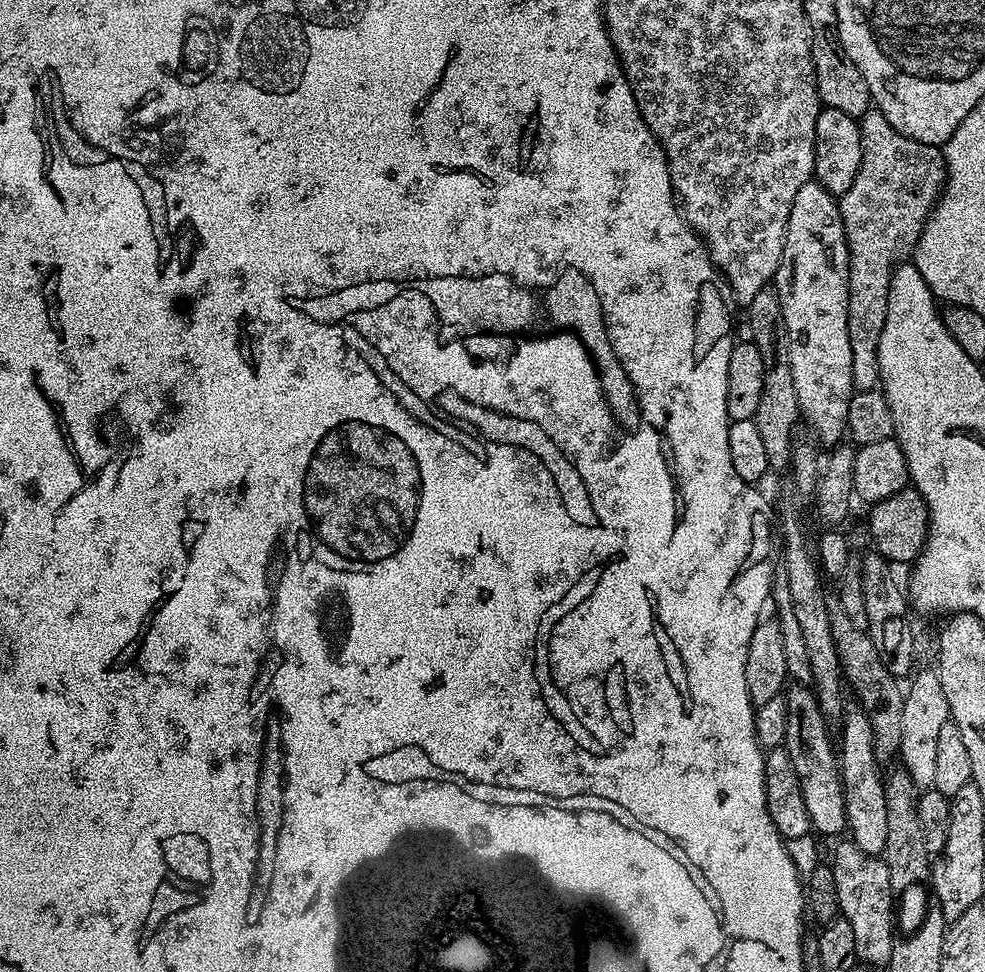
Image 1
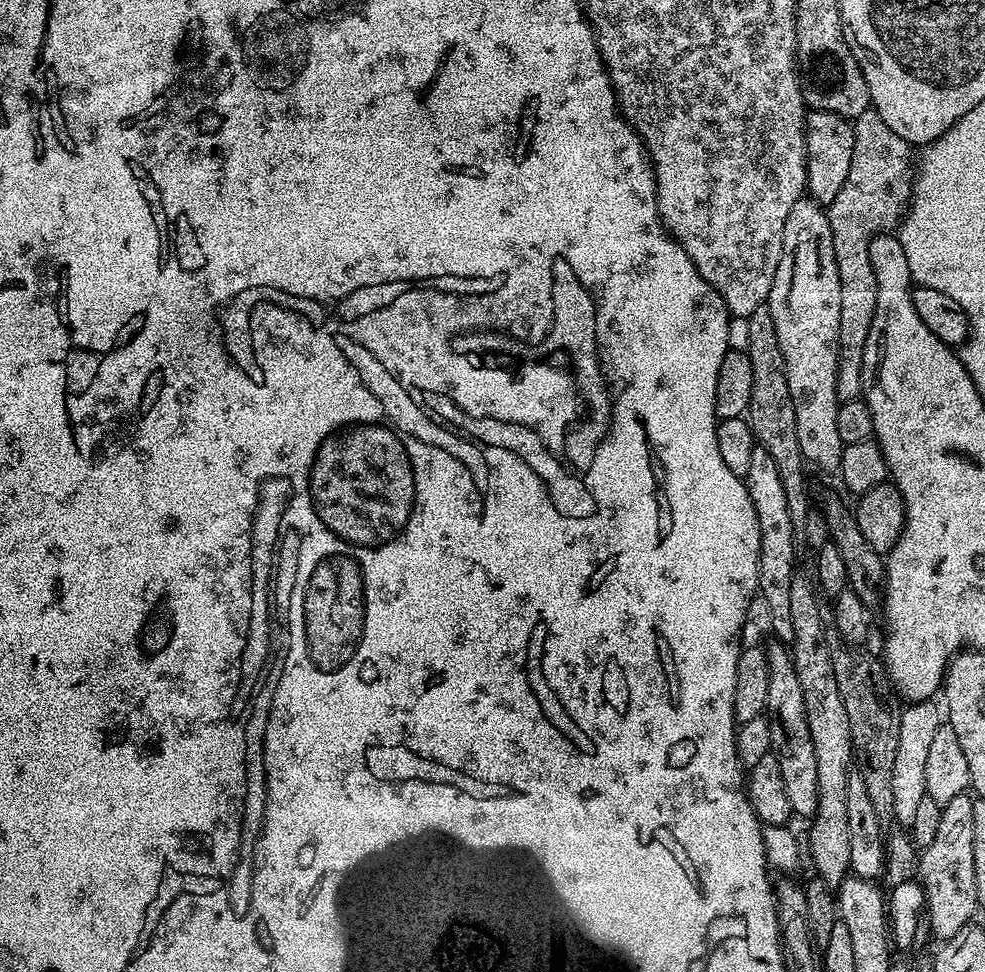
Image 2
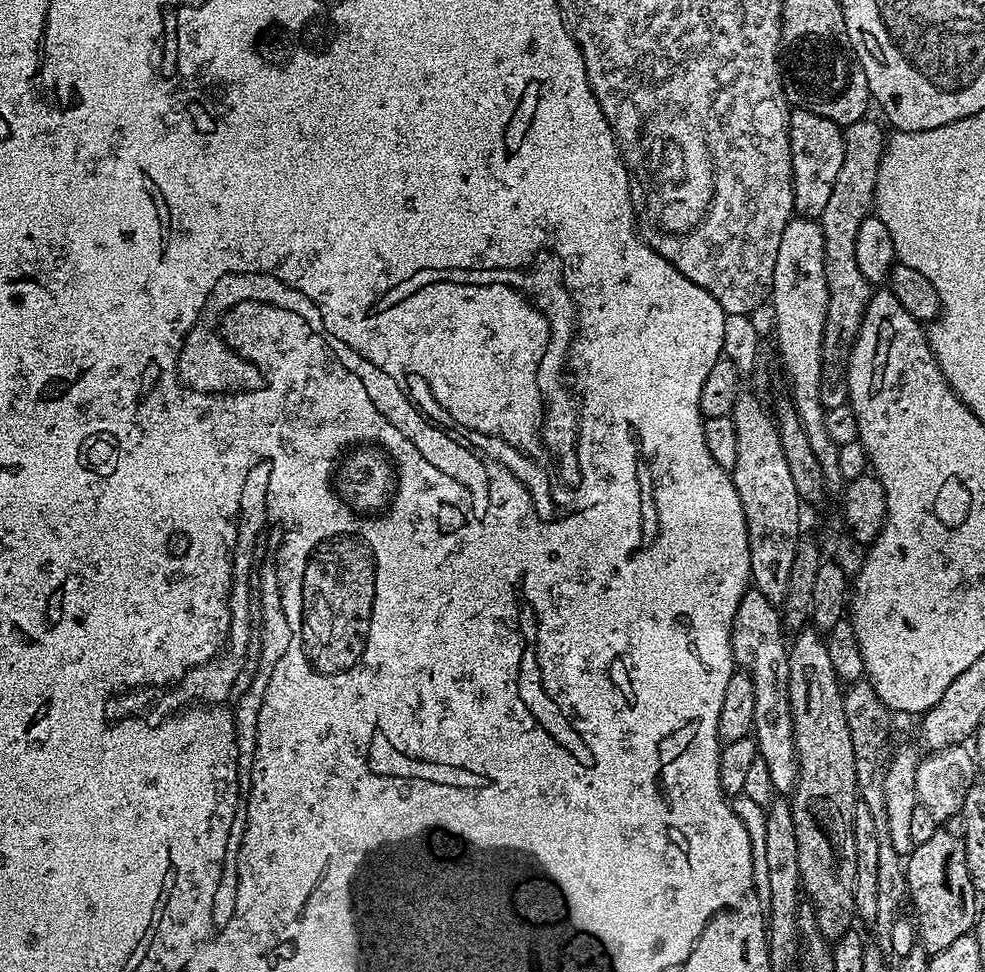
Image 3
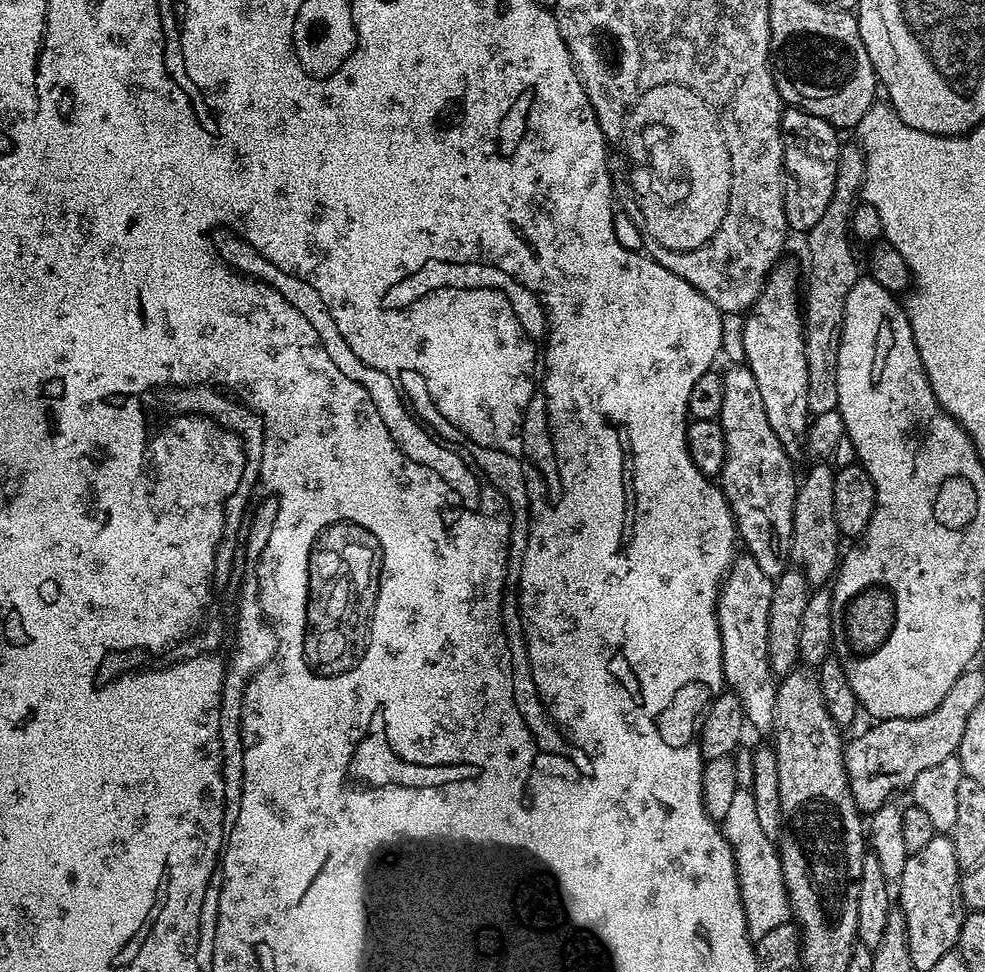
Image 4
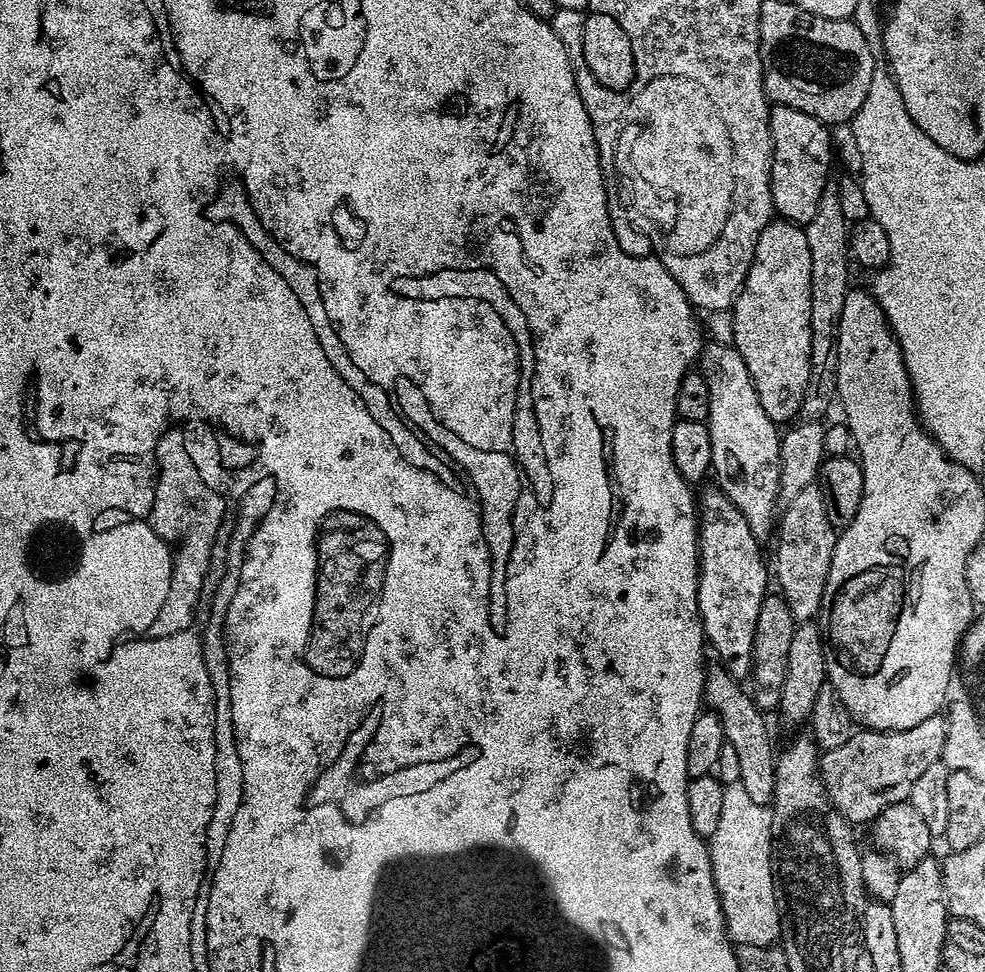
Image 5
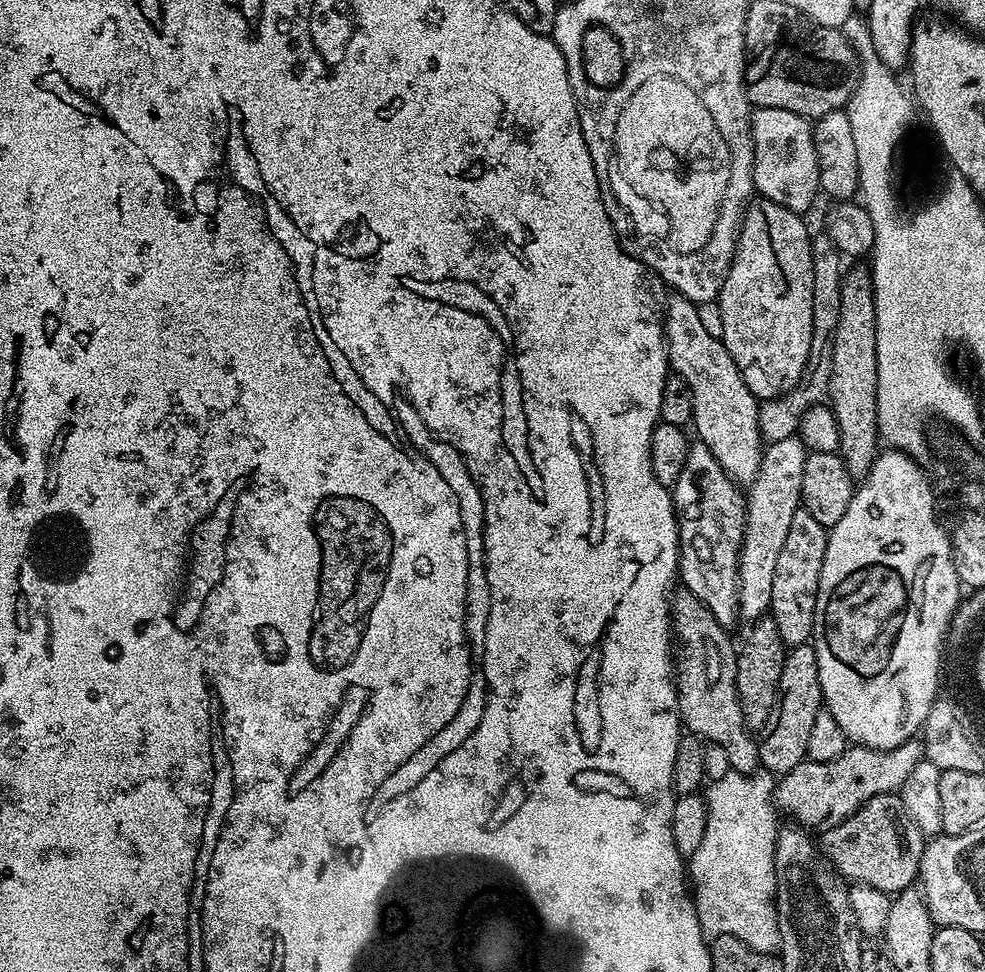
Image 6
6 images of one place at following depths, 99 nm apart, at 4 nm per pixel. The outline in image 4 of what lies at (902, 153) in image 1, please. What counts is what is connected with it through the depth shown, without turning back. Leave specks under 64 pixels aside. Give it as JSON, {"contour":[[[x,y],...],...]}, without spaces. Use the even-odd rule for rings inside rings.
{"contour":[[[841,143],[838,154],[838,174],[834,182],[834,194],[830,197],[830,206],[826,214],[806,234],[808,240],[808,268],[812,273],[806,276],[806,301],[803,303],[804,345],[808,363],[808,411],[812,416],[834,412],[838,409],[838,342],[842,338],[842,322],[846,318],[846,298],[858,278],[856,256],[852,253],[853,237],[850,235],[850,217],[858,203],[864,186],[864,152],[859,143]]]}

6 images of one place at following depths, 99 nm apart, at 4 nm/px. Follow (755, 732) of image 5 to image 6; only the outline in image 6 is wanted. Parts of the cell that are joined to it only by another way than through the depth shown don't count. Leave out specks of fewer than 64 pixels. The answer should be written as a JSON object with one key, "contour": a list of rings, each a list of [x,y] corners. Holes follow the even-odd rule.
{"contour":[[[680,590],[675,593],[670,604],[672,613],[672,631],[674,640],[678,647],[674,652],[674,679],[676,682],[676,696],[680,700],[680,719],[683,727],[693,736],[699,736],[701,740],[709,745],[717,744],[724,751],[724,756],[728,759],[727,767],[734,772],[753,773],[760,768],[760,755],[758,754],[758,740],[753,729],[749,728],[744,721],[742,706],[738,698],[738,686],[736,685],[736,653],[737,645],[732,644],[729,633],[690,594],[687,590]]]}

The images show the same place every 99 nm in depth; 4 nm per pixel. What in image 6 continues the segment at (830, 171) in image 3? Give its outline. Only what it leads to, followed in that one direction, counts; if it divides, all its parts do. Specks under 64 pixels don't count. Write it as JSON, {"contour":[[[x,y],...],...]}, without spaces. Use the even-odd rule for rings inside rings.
{"contour":[[[778,106],[752,108],[752,145],[754,146],[754,162],[752,163],[752,186],[763,199],[774,202],[786,210],[797,214],[808,214],[821,195],[818,182],[818,154],[814,151],[813,121],[802,114],[794,114],[794,110],[778,110]]]}

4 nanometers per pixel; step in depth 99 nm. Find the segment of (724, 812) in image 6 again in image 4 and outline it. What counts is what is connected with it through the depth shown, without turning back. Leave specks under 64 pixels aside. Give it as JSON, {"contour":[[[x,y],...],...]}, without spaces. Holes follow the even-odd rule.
{"contour":[[[736,791],[726,818],[722,822],[722,831],[728,843],[732,845],[748,934],[753,941],[758,941],[762,938],[762,934],[770,934],[770,930],[789,923],[792,907],[788,901],[780,853],[773,839],[762,831],[762,825],[758,823],[758,813],[754,807],[751,791]]]}

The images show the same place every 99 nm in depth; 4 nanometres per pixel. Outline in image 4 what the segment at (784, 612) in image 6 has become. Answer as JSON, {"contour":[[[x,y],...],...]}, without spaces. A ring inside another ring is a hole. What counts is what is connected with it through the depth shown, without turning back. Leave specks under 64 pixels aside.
{"contour":[[[816,462],[805,476],[803,473],[796,489],[791,563],[804,573],[804,577],[812,586],[827,585],[835,577],[842,559],[842,537],[838,522],[834,518],[835,477],[836,472],[831,463]]]}

